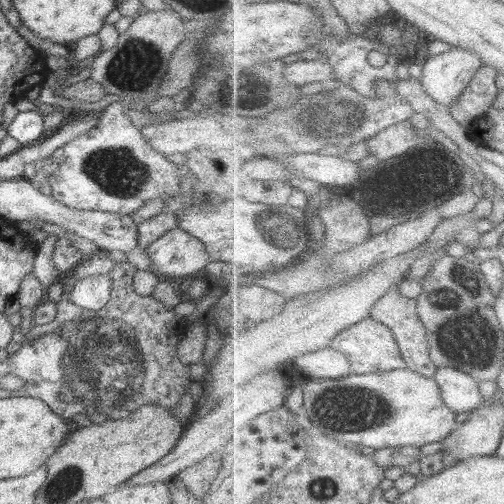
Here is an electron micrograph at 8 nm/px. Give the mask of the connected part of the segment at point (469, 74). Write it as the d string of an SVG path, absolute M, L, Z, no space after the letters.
M454 47L448 52L439 55L431 55L424 65L421 81L425 89L439 102L451 108L451 104L460 99L464 90L468 89L470 83L476 78L478 71L485 65L485 60L470 49Z

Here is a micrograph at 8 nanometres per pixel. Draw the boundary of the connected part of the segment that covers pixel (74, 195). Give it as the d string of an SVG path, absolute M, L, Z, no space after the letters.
M120 102L109 104L92 130L51 154L58 168L46 175L54 200L68 208L129 215L148 200L179 194L182 178L178 167L148 144L125 110Z

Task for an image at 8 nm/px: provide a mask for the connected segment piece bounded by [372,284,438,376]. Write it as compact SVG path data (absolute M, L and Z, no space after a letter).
M400 284L394 285L394 288L378 300L378 304L372 308L372 316L386 326L394 328L394 333L398 336L398 342L402 344L402 350L406 352L408 366L414 368L416 372L422 372L424 376L436 376L438 366L430 358L430 342L428 342L428 328L424 326L420 314L418 314L418 300L408 298L400 292Z

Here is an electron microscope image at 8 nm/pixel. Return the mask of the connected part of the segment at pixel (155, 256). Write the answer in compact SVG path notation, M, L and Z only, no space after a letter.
M180 227L166 231L147 247L152 272L173 278L200 273L212 263L205 244Z

